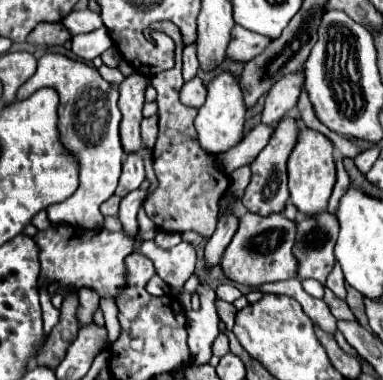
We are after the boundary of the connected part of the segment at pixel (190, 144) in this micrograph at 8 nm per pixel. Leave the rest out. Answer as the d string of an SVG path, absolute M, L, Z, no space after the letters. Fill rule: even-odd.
M162 21L154 23L152 29L164 31L174 39L174 67L170 71L158 73L152 77L152 85L158 91L158 115L160 115L160 133L154 145L154 173L158 177L158 187L146 197L144 209L146 215L162 231L196 231L202 237L210 237L218 221L218 199L224 197L228 189L228 175L212 167L214 155L206 153L198 145L198 135L194 129L196 109L180 103L178 87L184 85L182 79L182 37L174 23Z

